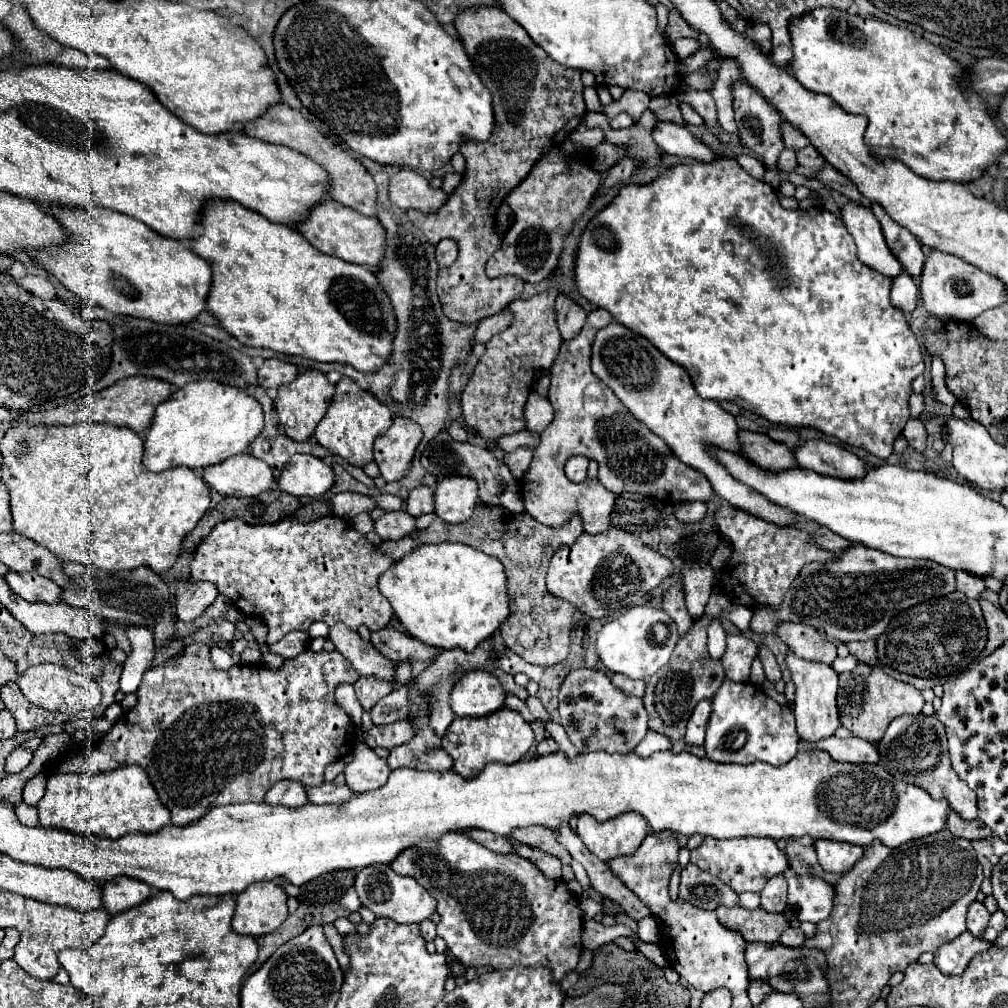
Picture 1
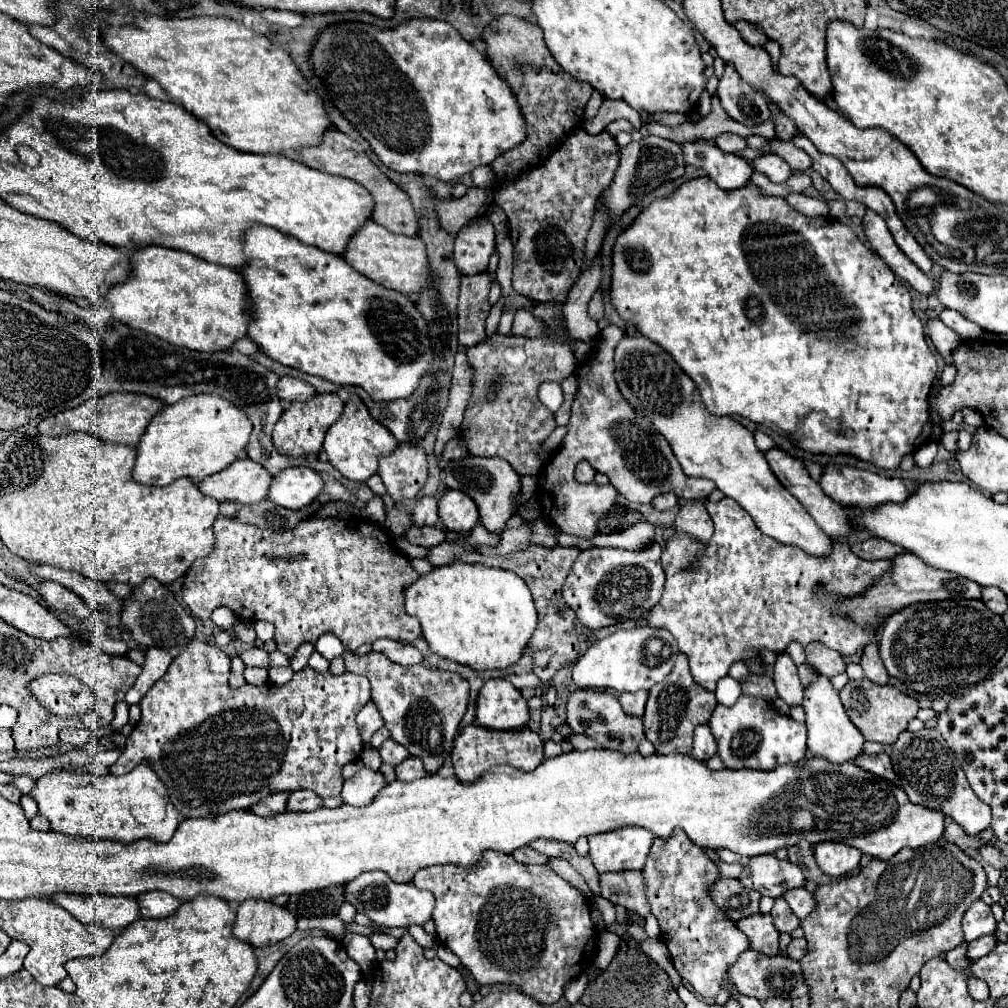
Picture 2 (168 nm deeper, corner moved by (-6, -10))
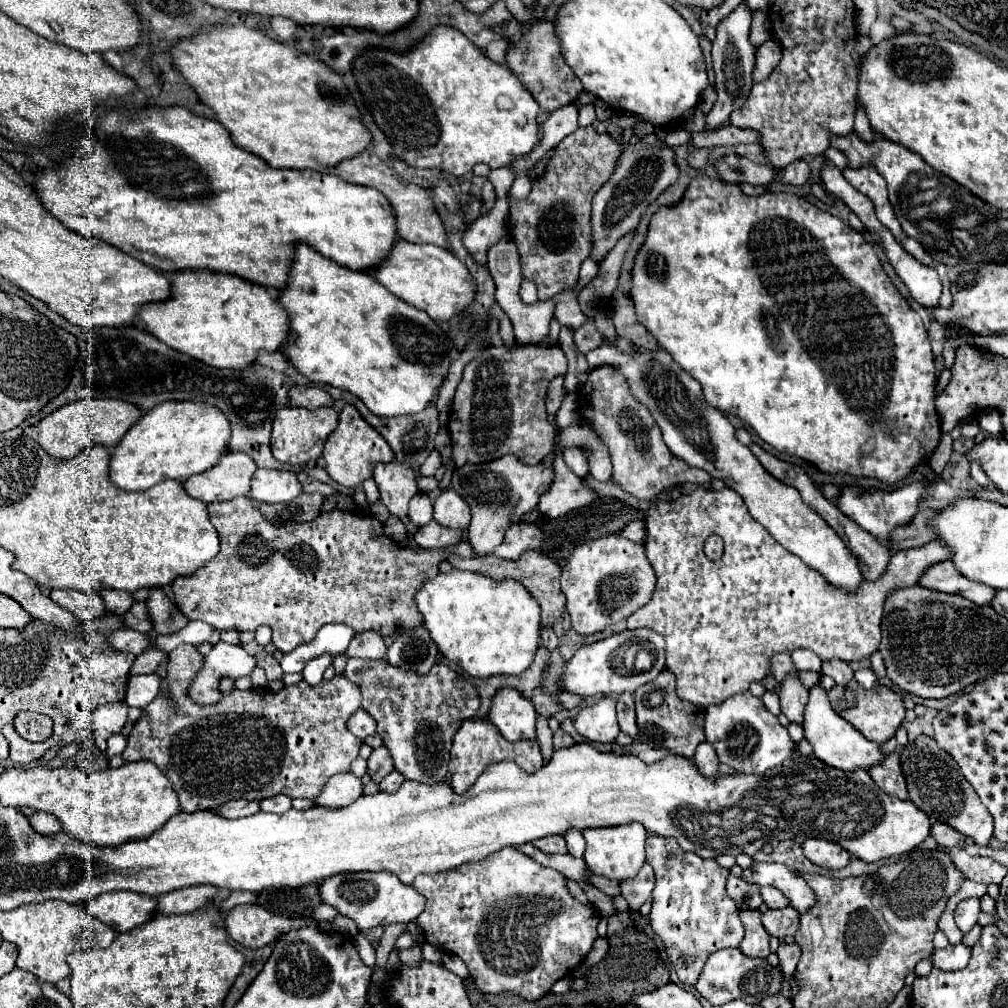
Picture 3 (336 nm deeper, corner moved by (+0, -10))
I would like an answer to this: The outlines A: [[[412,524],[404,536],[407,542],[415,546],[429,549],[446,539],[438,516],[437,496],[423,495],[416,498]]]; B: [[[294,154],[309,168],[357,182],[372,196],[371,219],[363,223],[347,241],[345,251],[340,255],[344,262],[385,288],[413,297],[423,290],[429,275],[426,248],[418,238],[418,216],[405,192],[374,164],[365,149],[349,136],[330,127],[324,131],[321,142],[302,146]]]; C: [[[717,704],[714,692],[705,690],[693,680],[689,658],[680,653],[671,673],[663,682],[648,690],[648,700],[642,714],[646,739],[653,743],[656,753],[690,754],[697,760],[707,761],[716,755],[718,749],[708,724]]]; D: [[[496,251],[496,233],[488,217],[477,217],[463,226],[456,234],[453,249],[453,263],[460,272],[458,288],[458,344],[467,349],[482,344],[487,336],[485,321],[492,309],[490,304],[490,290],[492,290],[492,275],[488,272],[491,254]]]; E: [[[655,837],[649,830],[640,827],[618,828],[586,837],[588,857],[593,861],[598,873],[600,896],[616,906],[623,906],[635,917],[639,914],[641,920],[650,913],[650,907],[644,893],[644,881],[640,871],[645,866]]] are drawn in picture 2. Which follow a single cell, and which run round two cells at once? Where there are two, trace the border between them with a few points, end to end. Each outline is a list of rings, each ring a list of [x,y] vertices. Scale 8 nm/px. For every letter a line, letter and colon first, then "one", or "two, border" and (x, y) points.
A: two, border (413, 525), (427, 525), (440, 526)
B: two, border (369, 219), (395, 233), (417, 237)
C: two, border (707, 723), (700, 723), (693, 729), (690, 753)
D: two, border (487, 269), (482, 269), (473, 274), (460, 275)
E: two, border (639, 871), (622, 870), (598, 873)

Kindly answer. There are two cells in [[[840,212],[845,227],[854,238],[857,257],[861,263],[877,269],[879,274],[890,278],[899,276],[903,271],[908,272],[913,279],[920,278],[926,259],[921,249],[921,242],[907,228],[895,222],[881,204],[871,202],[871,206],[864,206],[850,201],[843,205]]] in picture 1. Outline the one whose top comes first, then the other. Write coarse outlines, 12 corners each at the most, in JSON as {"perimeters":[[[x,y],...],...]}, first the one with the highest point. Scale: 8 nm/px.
{"perimeters":[[[850,201],[840,212],[861,263],[890,278],[904,268],[870,206]],[[881,204],[870,208],[904,271],[919,279],[926,259],[919,239]]]}

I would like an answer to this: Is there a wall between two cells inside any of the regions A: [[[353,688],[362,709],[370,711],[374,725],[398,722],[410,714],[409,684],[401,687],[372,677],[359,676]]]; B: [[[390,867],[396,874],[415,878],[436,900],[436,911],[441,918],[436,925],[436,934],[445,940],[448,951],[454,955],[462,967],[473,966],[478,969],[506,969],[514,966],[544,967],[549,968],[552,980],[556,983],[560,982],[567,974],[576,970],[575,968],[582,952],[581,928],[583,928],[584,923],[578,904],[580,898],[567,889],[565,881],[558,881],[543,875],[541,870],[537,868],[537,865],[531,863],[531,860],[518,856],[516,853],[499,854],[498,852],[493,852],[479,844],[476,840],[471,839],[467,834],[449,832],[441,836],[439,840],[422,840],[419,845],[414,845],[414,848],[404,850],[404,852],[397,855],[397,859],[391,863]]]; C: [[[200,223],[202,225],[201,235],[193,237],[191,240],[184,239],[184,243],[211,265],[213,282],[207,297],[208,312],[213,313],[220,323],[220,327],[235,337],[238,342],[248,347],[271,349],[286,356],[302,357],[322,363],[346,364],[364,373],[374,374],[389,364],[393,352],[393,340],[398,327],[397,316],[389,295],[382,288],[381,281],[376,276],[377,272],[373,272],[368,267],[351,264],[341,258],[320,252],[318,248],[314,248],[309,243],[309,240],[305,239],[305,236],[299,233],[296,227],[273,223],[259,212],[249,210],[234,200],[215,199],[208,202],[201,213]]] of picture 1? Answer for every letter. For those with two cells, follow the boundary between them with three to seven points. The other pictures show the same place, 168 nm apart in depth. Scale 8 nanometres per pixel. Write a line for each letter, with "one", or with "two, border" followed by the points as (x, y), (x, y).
A: two, border (397, 686), (385, 695), (370, 711)
B: one
C: one

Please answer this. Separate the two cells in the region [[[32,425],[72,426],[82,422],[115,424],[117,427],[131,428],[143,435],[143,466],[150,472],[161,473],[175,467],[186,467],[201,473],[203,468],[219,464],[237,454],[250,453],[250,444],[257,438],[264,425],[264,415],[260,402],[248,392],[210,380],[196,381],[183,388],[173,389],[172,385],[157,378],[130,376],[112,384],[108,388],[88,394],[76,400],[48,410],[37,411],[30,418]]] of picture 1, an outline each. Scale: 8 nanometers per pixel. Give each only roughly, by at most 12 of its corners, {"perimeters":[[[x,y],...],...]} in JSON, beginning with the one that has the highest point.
{"perimeters":[[[130,376],[32,425],[115,424],[143,435],[172,385]],[[210,380],[173,389],[143,466],[201,473],[263,430],[260,402]]]}

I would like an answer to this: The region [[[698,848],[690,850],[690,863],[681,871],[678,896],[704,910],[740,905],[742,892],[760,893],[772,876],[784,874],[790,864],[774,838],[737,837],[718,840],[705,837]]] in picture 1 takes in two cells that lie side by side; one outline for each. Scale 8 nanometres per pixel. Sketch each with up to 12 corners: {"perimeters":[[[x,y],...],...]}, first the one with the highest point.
{"perimeters":[[[705,837],[690,863],[760,893],[790,864],[774,838]],[[696,864],[681,871],[678,896],[704,910],[740,905],[739,893]]]}

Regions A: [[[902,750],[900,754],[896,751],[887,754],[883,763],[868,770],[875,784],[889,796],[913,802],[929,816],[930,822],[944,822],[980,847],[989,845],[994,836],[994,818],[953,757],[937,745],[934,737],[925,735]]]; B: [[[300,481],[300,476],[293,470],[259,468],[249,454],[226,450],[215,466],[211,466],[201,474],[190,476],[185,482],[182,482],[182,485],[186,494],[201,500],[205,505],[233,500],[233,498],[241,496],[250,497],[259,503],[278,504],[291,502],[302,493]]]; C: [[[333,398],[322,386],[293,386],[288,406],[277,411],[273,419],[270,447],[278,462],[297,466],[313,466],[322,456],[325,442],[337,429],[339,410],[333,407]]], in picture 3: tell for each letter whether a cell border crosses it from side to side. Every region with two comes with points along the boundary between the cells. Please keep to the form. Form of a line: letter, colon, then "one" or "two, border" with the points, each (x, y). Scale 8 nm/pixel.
A: two, border (900, 754), (900, 765), (910, 800)
B: two, border (258, 467), (250, 478), (250, 496)
C: two, border (288, 405), (305, 407), (307, 409), (315, 409), (322, 406), (332, 407)

